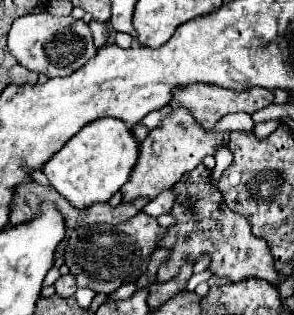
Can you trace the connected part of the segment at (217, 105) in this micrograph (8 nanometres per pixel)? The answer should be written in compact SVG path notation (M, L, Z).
M187 85L181 89L173 89L173 103L177 107L187 107L189 113L199 121L199 125L203 125L205 129L211 129L223 115L227 113L255 113L263 107L267 107L273 101L273 93L269 89L261 89L261 87L253 87L253 89L245 89L243 93L237 93L235 89L221 89L217 85Z

